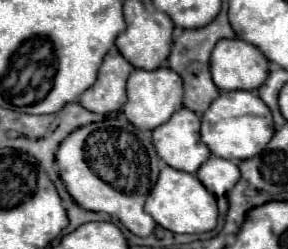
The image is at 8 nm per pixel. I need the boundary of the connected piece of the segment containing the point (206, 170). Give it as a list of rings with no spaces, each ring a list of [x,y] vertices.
[[[211,155],[195,173],[199,177],[199,181],[215,195],[215,197],[225,197],[231,187],[237,183],[239,179],[239,169],[233,161],[227,159],[219,159],[215,155]]]

